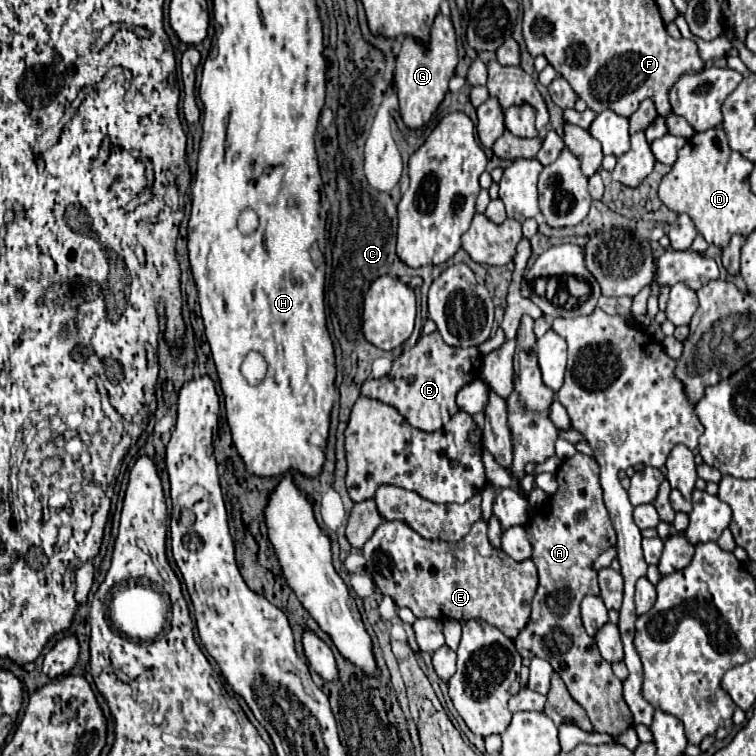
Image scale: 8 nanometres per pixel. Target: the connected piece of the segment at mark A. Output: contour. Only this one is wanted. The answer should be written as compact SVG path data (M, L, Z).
M576 453L574 457L566 459L564 467L556 473L556 477L558 477L558 491L546 501L546 505L542 509L532 509L528 523L524 525L528 539L532 543L532 561L538 569L540 583L538 583L538 591L532 601L530 621L518 633L514 643L522 657L528 657L528 659L542 657L542 659L550 661L554 671L566 683L570 695L586 709L586 713L594 725L594 731L620 735L628 727L632 727L632 713L622 695L622 681L612 673L610 663L600 657L596 641L592 637L588 637L588 633L584 631L582 619L580 619L582 599L586 595L600 595L598 573L592 565L602 551L616 545L616 533L614 533L610 515L606 511L606 505L602 501L600 467L592 457L588 457L584 453Z

